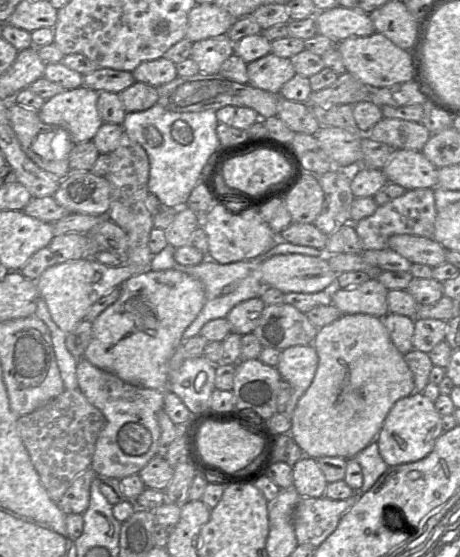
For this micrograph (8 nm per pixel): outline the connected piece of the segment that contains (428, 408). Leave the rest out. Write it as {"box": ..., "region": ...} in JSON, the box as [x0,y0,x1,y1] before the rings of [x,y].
{"box":[376,392,443,467],"region":[[[414,392],[394,404],[376,441],[380,455],[391,467],[425,458],[433,450],[436,441],[443,433],[442,416],[436,410],[434,402],[422,393]]]}

